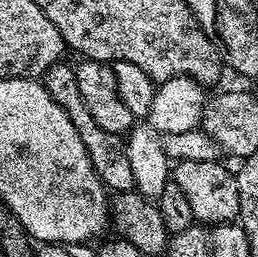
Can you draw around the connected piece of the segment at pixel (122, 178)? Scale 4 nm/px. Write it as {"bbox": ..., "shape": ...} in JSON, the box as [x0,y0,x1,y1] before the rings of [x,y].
{"bbox":[44,61,135,193],"shape":[[[66,61],[52,64],[46,70],[44,86],[52,101],[56,101],[56,105],[60,105],[64,113],[68,113],[68,121],[72,121],[76,133],[80,133],[80,141],[84,141],[84,149],[92,161],[92,169],[100,177],[103,187],[114,193],[135,190],[132,161],[128,161],[126,139],[116,133],[108,133],[108,129],[100,129],[100,125],[96,125],[92,113],[88,113],[88,105],[84,105],[84,97],[80,97],[80,85],[76,85],[74,67],[66,64]]]}

